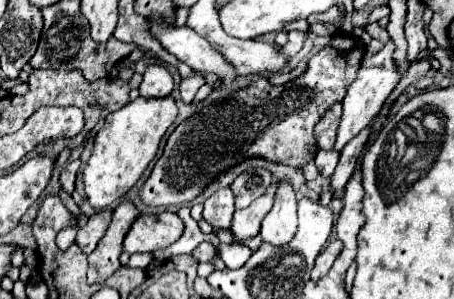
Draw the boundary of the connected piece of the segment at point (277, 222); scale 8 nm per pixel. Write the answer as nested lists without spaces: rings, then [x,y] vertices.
[[[280,182],[278,192],[276,192],[276,202],[274,208],[266,214],[262,220],[262,230],[260,236],[264,242],[272,246],[286,246],[298,228],[296,220],[296,198],[290,182]]]

